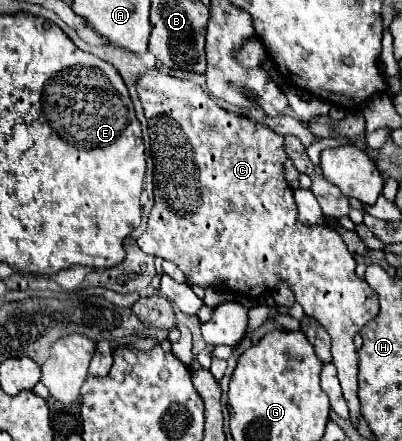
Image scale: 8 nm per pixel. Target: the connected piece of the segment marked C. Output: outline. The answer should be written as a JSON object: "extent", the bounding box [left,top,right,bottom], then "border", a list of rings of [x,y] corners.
{"extent":[137,70,379,422],"border":[[[147,70],[137,84],[145,118],[149,122],[151,158],[155,164],[155,204],[149,214],[147,230],[137,238],[143,252],[171,260],[189,278],[189,284],[203,288],[219,286],[223,290],[241,290],[251,296],[273,292],[277,282],[285,280],[293,290],[295,300],[303,306],[309,318],[315,318],[331,336],[333,364],[337,366],[341,388],[351,410],[351,422],[359,414],[357,398],[357,350],[353,336],[379,312],[379,302],[365,280],[355,274],[355,258],[347,250],[341,236],[321,226],[305,226],[297,218],[293,190],[283,178],[283,138],[269,126],[253,122],[245,114],[237,114],[217,106],[197,84],[179,80],[159,72]]]}

